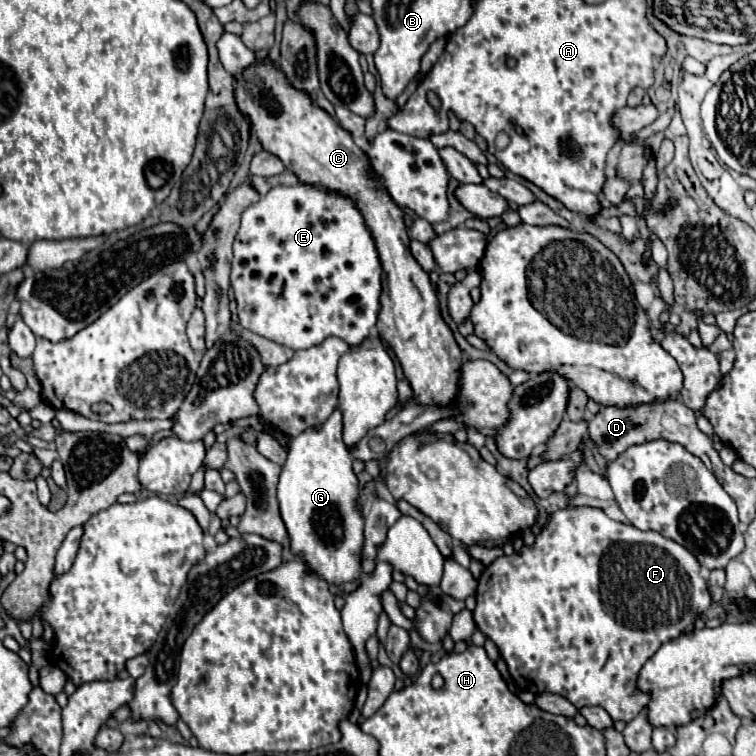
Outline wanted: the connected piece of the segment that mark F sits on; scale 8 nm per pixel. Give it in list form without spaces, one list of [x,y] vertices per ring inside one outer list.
[[[565,507],[553,513],[553,517],[549,519],[549,523],[541,529],[541,533],[535,537],[533,545],[523,545],[519,553],[513,555],[503,555],[499,559],[495,559],[491,565],[487,565],[477,581],[477,607],[473,611],[475,623],[477,627],[489,637],[493,639],[499,649],[501,649],[501,657],[507,661],[511,675],[515,677],[517,685],[521,689],[529,689],[535,695],[537,693],[557,693],[563,695],[565,699],[569,699],[577,709],[587,707],[587,705],[599,705],[603,707],[609,717],[613,721],[631,721],[635,719],[641,709],[649,703],[649,693],[641,693],[637,689],[637,675],[643,667],[643,663],[667,641],[677,639],[681,633],[693,633],[693,625],[695,619],[709,609],[711,605],[711,597],[707,591],[707,581],[699,575],[699,561],[695,559],[695,555],[691,551],[687,551],[683,545],[663,537],[661,533],[655,531],[641,531],[637,527],[633,527],[631,523],[619,523],[609,519],[601,509],[597,507]]]

